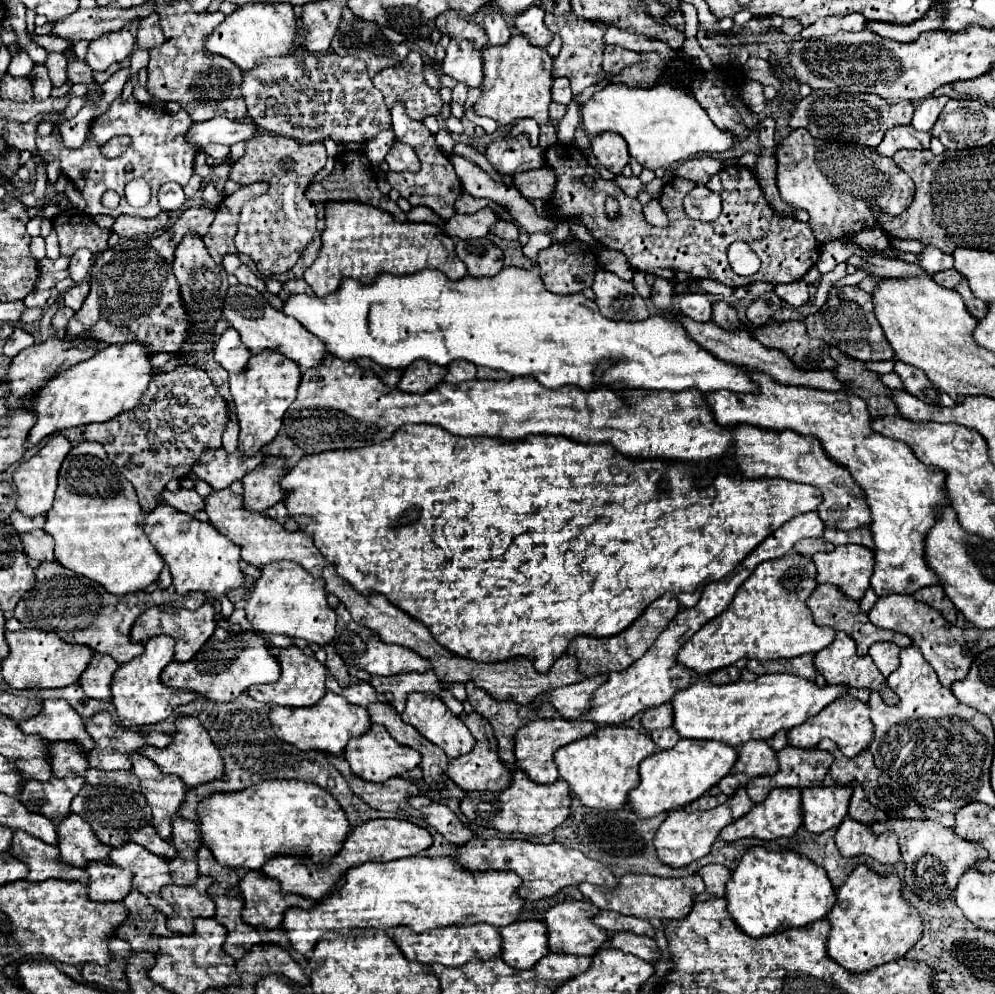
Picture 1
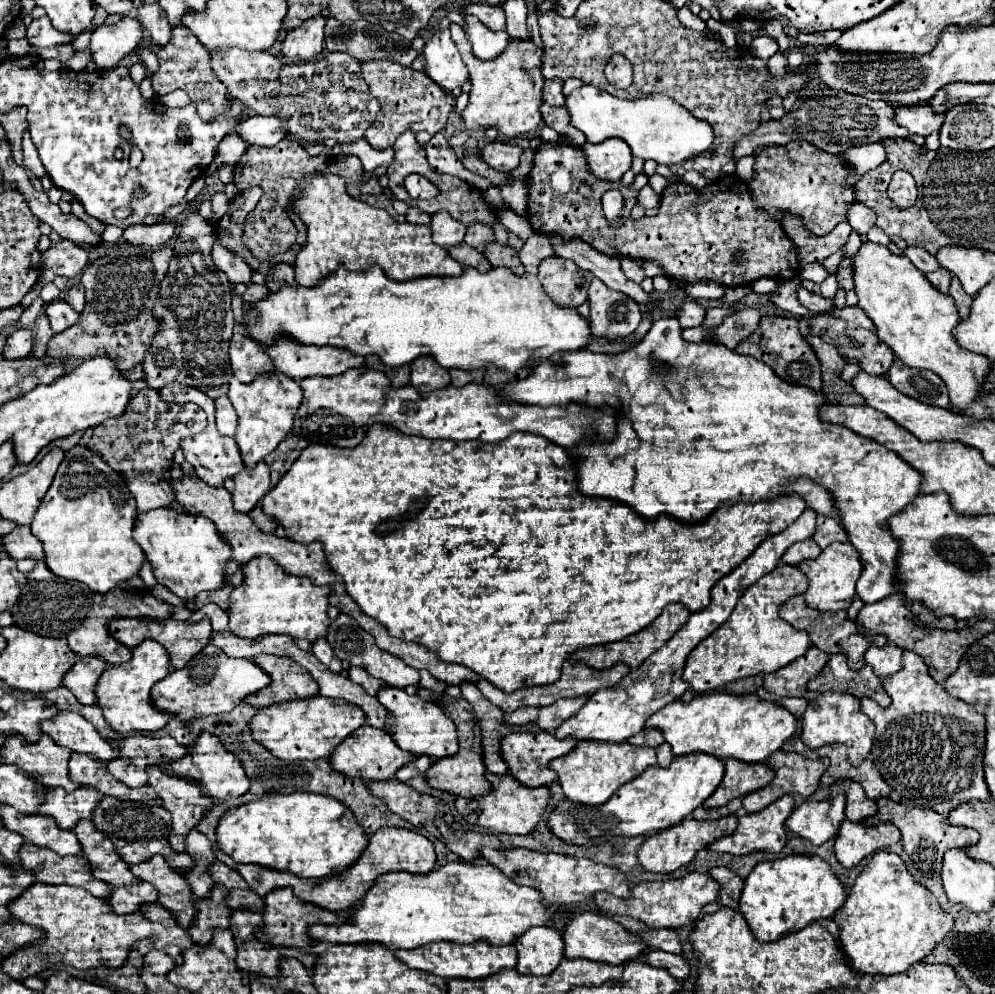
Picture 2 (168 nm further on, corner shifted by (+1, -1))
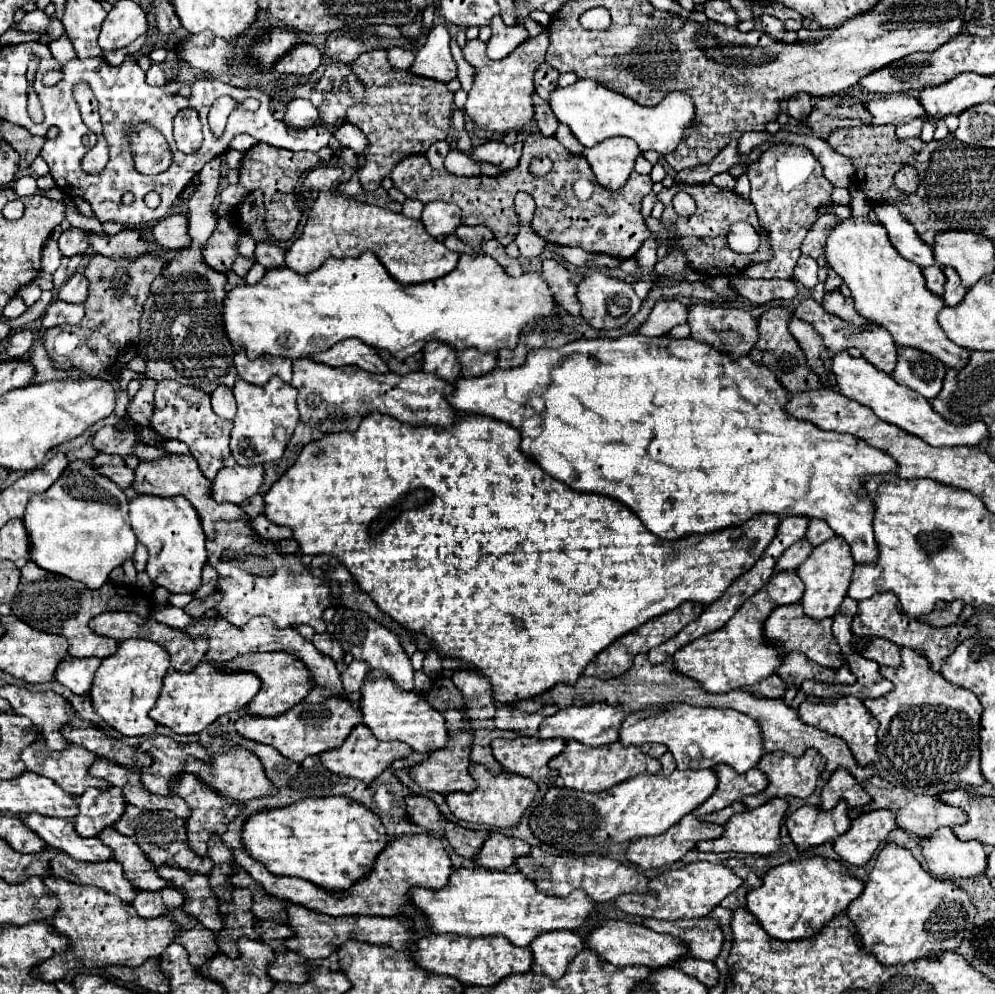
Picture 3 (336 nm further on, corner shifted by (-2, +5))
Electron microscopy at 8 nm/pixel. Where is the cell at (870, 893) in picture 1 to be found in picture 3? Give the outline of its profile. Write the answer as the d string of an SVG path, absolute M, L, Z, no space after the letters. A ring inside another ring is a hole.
M887 843L877 857L865 891L849 905L849 919L855 923L863 947L877 955L883 965L899 965L931 957L941 951L955 951L965 929L975 919L971 897L947 879L935 879L919 861L897 843Z

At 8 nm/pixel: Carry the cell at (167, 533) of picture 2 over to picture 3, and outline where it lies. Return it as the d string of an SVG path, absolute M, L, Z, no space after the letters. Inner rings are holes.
M139 493L129 501L129 519L137 541L149 551L147 573L151 581L165 587L169 593L197 591L201 587L201 569L207 563L207 551L205 533L195 507L191 507L191 503L179 495L167 499Z

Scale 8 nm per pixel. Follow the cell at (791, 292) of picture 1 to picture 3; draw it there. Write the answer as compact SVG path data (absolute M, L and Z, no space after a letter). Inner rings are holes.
M839 291L827 293L827 295L825 295L825 301L823 301L823 307L825 307L829 313L833 313L833 315L837 315L837 317L841 317L841 319L857 325L857 327L869 323L869 319L863 319L863 315L859 315L859 313L855 311L853 299L851 299L851 297L843 297Z

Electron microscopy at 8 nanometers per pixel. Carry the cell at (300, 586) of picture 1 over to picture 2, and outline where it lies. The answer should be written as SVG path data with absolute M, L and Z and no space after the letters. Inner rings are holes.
M254 557L246 565L242 565L242 571L244 585L236 587L230 597L230 611L238 615L238 623L230 623L230 631L234 635L254 639L266 633L280 633L290 637L302 637L310 643L326 637L330 627L330 619L326 615L330 589L314 585L308 577L296 577L286 573L270 557Z

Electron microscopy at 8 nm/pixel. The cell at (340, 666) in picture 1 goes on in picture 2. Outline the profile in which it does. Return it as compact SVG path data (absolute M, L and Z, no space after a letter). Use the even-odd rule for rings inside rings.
M320 639L320 641L316 641L314 645L312 645L312 653L328 667L330 663L332 663L332 659L334 659L334 653L332 653L332 647L328 645L328 641L326 639Z

